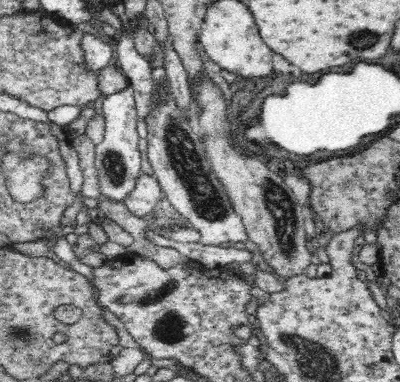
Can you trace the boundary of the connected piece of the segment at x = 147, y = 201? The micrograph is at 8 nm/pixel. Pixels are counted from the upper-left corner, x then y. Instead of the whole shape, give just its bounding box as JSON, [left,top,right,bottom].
[121,170,163,217]

